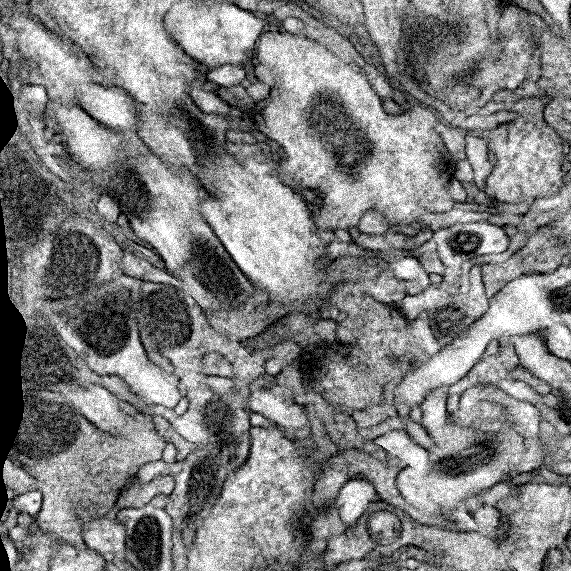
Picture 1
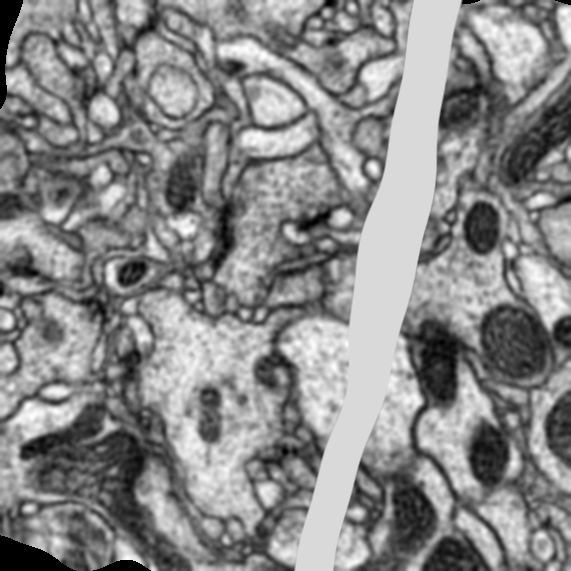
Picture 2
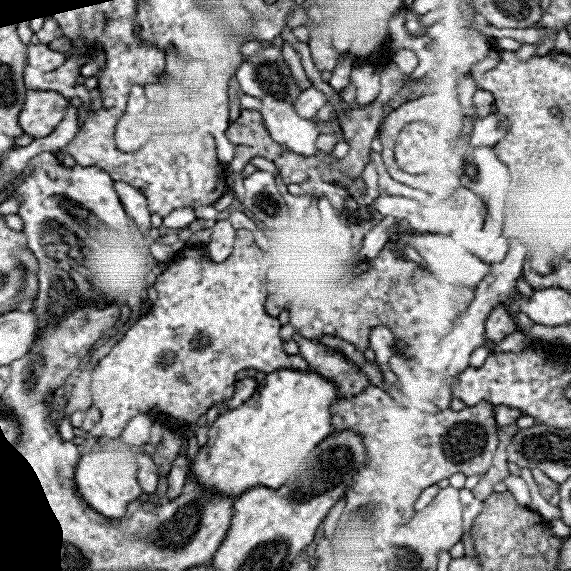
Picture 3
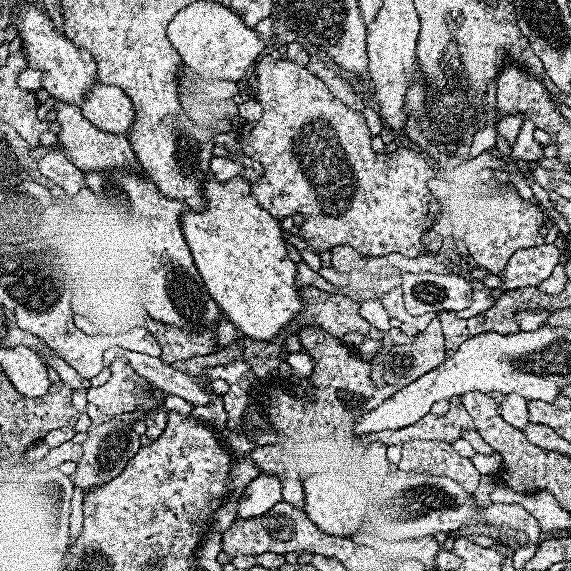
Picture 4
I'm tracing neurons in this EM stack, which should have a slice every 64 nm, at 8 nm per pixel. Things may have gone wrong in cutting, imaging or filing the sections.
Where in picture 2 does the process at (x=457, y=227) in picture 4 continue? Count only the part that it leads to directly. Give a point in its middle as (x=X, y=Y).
(x=98, y=356)

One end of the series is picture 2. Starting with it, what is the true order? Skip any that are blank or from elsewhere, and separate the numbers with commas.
2, 3, 1, 4

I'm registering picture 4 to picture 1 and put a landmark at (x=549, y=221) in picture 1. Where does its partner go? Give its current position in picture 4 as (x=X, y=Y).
(x=518, y=285)

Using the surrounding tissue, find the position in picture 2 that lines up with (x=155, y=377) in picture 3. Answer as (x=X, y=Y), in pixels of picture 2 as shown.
(x=223, y=451)

